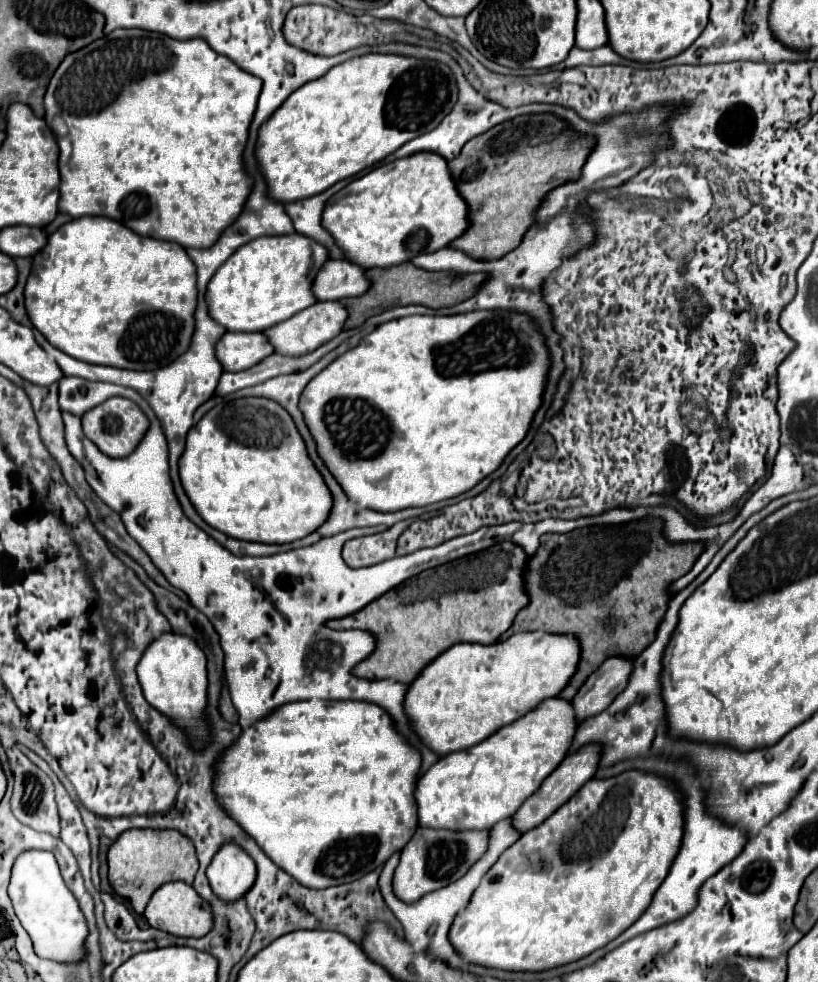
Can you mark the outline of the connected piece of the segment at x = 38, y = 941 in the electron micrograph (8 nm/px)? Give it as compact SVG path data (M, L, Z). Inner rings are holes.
M25 850L15 858L9 898L21 926L31 936L33 946L41 958L49 958L55 962L75 962L77 958L83 958L87 924L77 900L65 886L59 874L59 864L51 852Z

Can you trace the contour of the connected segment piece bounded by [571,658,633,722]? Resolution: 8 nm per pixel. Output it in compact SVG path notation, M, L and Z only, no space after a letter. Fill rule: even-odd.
M607 658L579 688L571 700L575 710L575 720L583 722L585 718L597 716L605 710L613 698L625 688L627 678L633 670L633 660L627 658Z

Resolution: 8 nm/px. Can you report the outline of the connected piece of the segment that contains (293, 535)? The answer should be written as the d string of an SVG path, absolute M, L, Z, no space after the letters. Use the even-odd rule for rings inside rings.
M241 398L217 404L189 430L185 444L179 458L183 490L197 514L223 534L249 542L285 544L315 532L329 516L333 504L331 492L309 460L291 416L277 402L267 398Z

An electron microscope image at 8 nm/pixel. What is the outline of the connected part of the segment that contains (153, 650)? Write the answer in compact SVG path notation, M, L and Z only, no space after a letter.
M169 632L155 638L141 660L137 662L137 678L145 700L161 714L173 718L175 724L183 726L191 740L199 746L207 738L207 724L203 720L203 708L207 704L207 670L205 654L191 636Z

